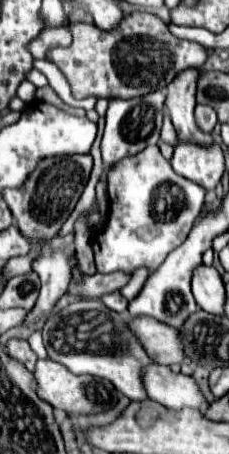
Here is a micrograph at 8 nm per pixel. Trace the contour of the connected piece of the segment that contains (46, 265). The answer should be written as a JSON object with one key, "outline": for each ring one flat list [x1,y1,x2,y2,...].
{"outline":[[51,251,39,257,33,265,35,273,41,277,41,293,35,307,29,311,21,327,35,325,47,319,59,301,59,297,67,291,71,281,71,267,69,267,69,251]]}

